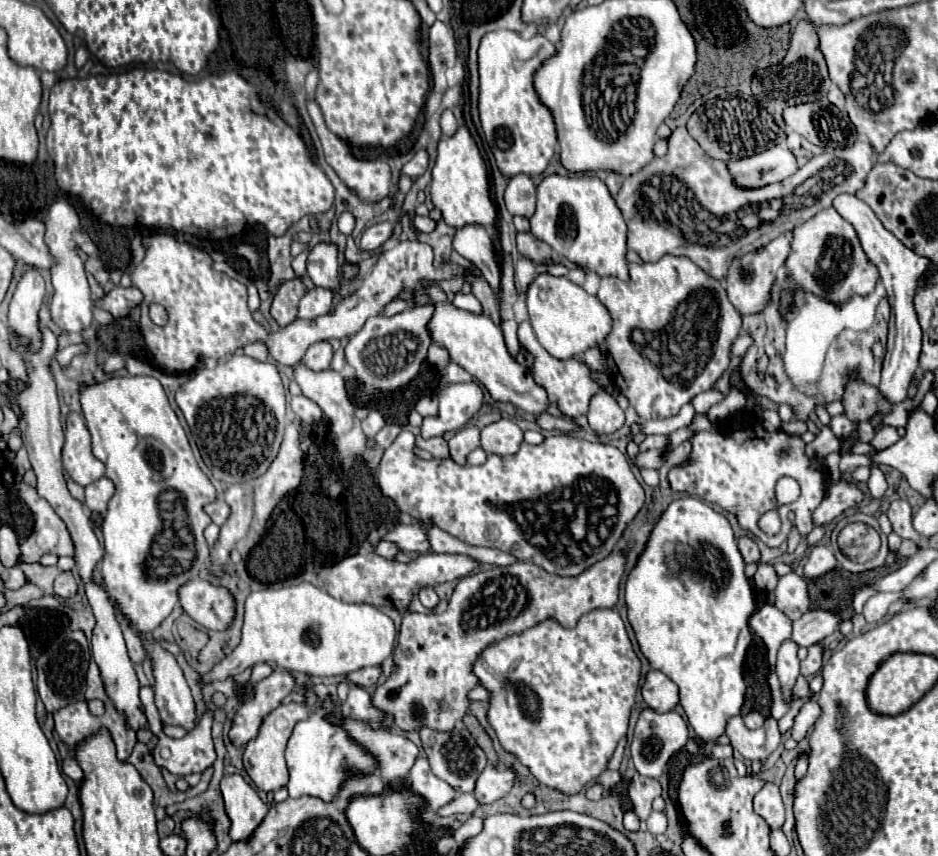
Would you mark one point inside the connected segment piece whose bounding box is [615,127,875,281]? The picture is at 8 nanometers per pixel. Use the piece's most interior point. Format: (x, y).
(684, 203)

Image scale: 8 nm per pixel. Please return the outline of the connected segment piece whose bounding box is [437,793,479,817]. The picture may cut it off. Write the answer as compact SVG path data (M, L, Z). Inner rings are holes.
M463 793L463 795L457 795L453 801L449 801L447 805L443 805L437 815L439 817L447 817L447 815L455 815L455 813L473 813L477 809L477 801L471 793Z

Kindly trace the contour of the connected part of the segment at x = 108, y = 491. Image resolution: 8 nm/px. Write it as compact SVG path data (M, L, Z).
M101 477L93 485L85 487L85 505L91 511L97 511L97 513L105 515L107 513L107 503L113 497L113 491L115 491L113 481L109 481L107 477Z

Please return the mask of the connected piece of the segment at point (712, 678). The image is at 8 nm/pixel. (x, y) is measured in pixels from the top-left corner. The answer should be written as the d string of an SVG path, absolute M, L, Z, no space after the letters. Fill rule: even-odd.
M683 497L663 513L625 585L629 623L643 655L653 669L663 671L677 683L689 725L703 741L717 741L725 733L729 719L741 713L745 699L741 669L753 637L749 617L755 611L755 601L743 569L745 561L727 517L715 513L697 497ZM703 543L721 549L725 561L731 561L731 571L727 571L731 577L713 581L693 571ZM681 547L691 551L689 573L681 571L687 561L687 557L677 557Z

